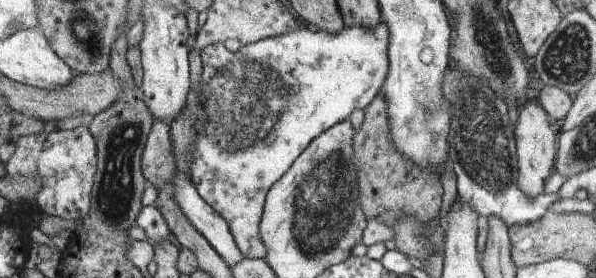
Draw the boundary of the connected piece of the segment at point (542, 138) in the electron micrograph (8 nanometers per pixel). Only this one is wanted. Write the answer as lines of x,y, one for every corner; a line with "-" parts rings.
534,99
520,104
516,119
516,161
519,162
519,189
534,198
543,193
543,185
546,177
552,173
552,165
555,165
554,133
548,125
548,114
543,107
536,105

